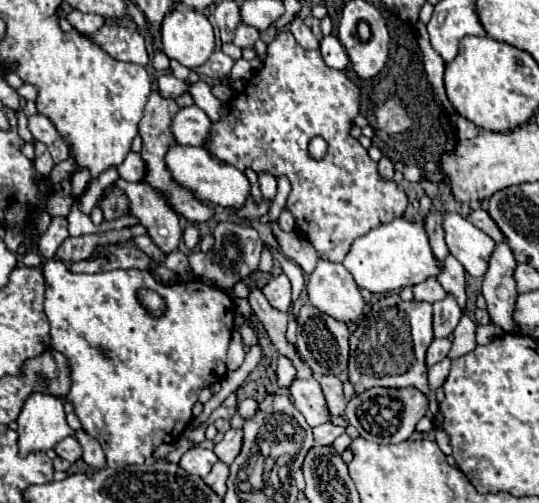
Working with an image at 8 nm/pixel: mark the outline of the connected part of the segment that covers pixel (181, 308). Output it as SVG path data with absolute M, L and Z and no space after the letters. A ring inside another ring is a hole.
M46 260L42 264L42 274L46 280L46 302L44 302L44 310L48 314L50 320L50 346L54 350L60 350L62 354L66 354L68 358L68 366L70 366L70 378L72 378L72 390L68 394L68 402L74 404L74 412L78 414L78 418L82 420L82 428L100 442L100 446L104 448L106 460L110 468L124 468L124 466L132 466L132 464L144 464L144 460L148 456L152 456L154 448L158 448L164 442L176 442L186 424L192 420L192 406L198 400L198 394L202 388L208 388L212 382L218 382L224 374L226 374L226 352L228 352L228 344L230 344L230 334L232 334L232 324L234 324L234 302L230 300L230 296L214 286L208 286L200 280L188 280L188 282L176 282L172 286L160 284L154 280L154 276L148 270L110 270L110 272L96 272L96 274L74 274L68 270L68 266L62 260ZM146 288L158 292L164 302L166 302L166 310L162 312L162 316L152 316L142 302L138 300L138 290Z

